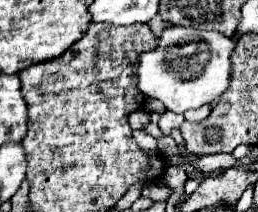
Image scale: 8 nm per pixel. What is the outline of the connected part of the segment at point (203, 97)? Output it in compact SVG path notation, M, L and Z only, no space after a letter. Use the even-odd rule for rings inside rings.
M170 26L164 30L164 34L158 38L158 48L152 52L144 52L140 54L140 62L138 62L138 88L144 96L148 98L156 98L160 100L166 110L170 112L186 112L190 108L200 108L204 104L212 104L216 102L228 88L230 84L230 54L236 46L234 38L226 38L220 32L198 32L194 28L178 28L178 26ZM188 42L206 42L210 46L210 58L204 66L204 70L190 78L184 80L180 78L170 64L166 62L166 50L172 46L180 46L180 44L188 44Z

